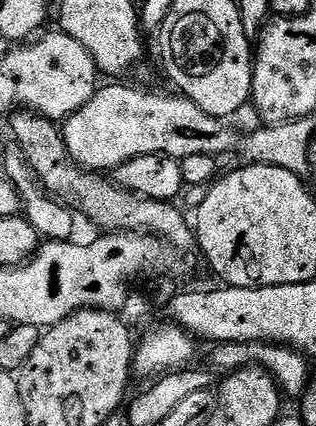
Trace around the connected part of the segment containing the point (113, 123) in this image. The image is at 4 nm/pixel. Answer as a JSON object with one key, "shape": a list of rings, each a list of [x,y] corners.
{"shape":[[[122,83],[106,84],[80,111],[67,117],[60,129],[68,155],[83,170],[113,171],[128,163],[128,159],[157,153],[179,159],[201,153],[223,155],[238,145],[239,134],[225,120],[200,111],[186,97],[165,97],[162,93],[118,85]]]}

